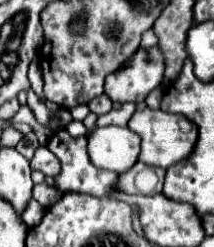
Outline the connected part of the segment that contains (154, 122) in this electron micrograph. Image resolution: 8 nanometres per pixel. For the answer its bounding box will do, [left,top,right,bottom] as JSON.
[128,107,198,169]

